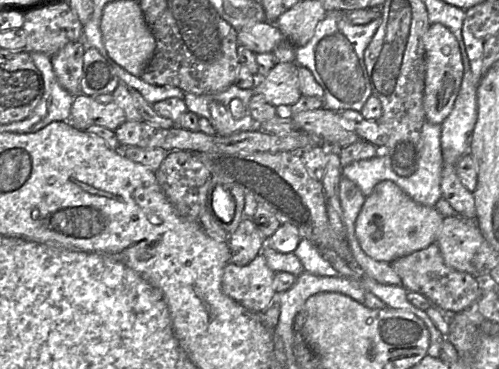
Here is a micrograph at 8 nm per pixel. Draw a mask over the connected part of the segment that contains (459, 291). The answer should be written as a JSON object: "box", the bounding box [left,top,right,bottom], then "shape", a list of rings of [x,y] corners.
{"box":[390,242,481,313],"shape":[[[436,242],[390,263],[407,291],[425,296],[431,304],[447,312],[458,313],[473,306],[479,296],[481,280],[447,266]]]}

